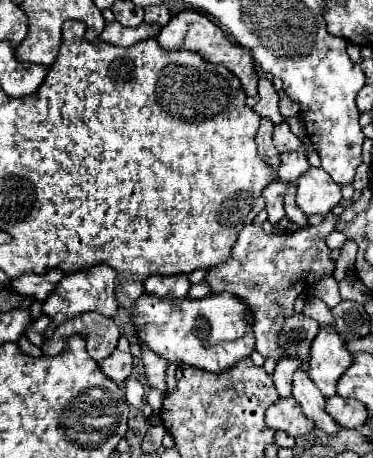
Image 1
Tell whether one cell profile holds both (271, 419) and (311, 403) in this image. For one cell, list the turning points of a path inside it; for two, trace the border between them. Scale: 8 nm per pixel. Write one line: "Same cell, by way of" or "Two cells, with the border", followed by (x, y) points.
Two cells, with the border (292, 395), (295, 398), (295, 401), (298, 401), (298, 404), (302, 407), (303, 413), (308, 418), (311, 418), (314, 421), (315, 429)

